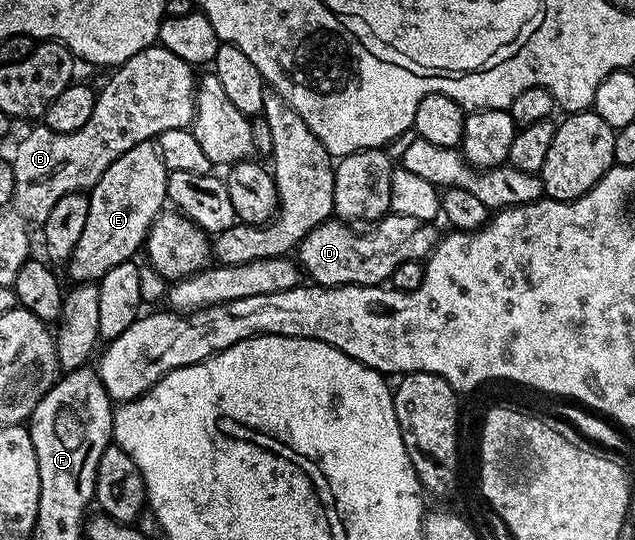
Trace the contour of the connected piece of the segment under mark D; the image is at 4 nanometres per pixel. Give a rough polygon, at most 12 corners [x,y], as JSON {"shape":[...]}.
{"shape":[[387,213],[339,220],[298,245],[317,286],[379,286],[427,259],[437,227]]}

